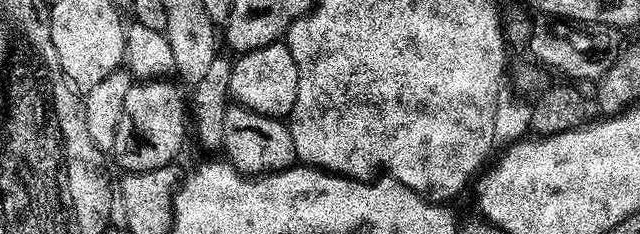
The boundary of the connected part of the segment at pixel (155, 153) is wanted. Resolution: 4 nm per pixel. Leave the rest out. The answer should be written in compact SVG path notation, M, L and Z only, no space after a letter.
M155 79L131 84L128 95L124 95L122 118L116 131L116 143L112 156L118 160L118 165L126 173L143 173L156 167L164 167L175 160L174 156L182 149L182 144L188 137L188 105L182 102L182 93L173 85L170 79Z

